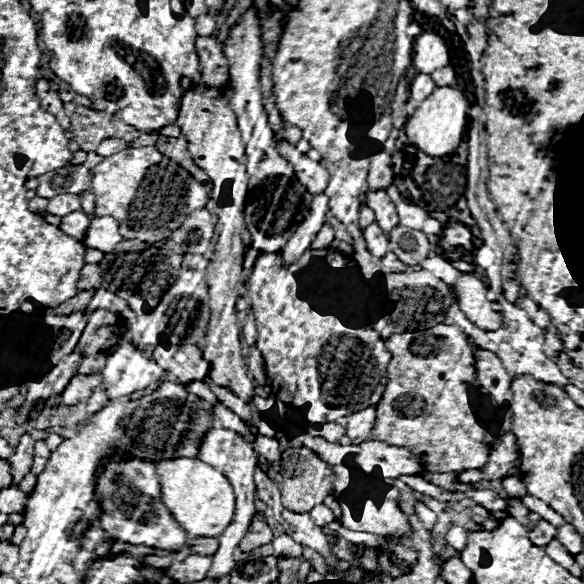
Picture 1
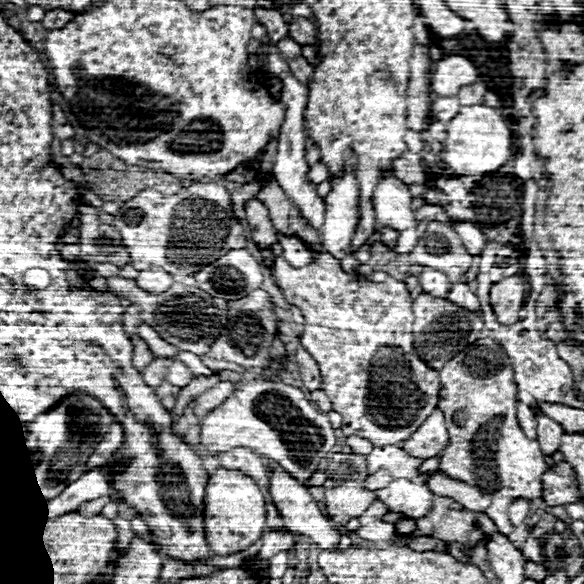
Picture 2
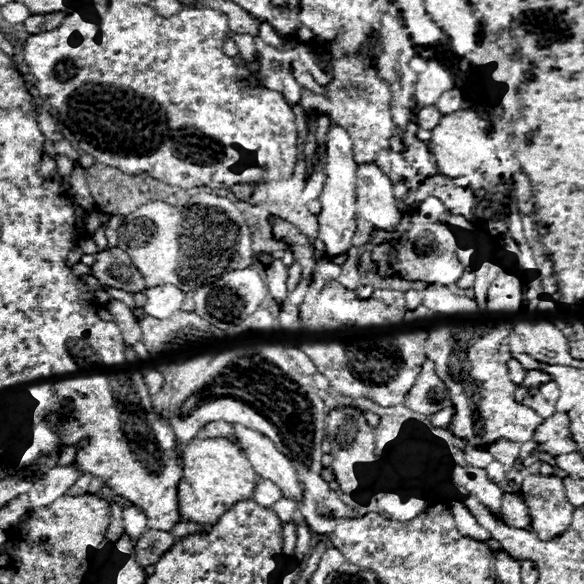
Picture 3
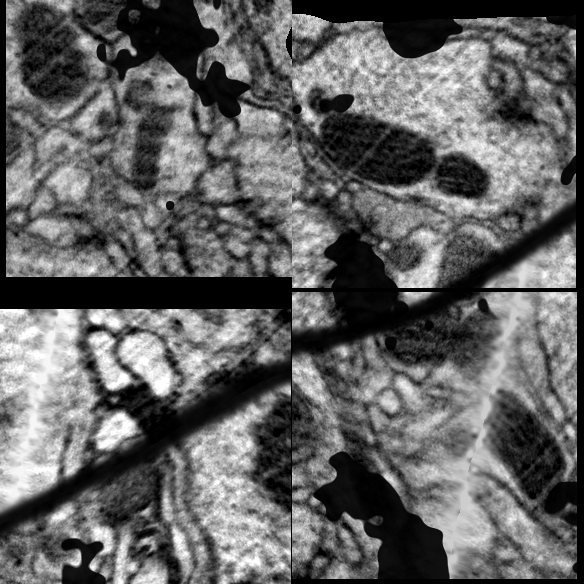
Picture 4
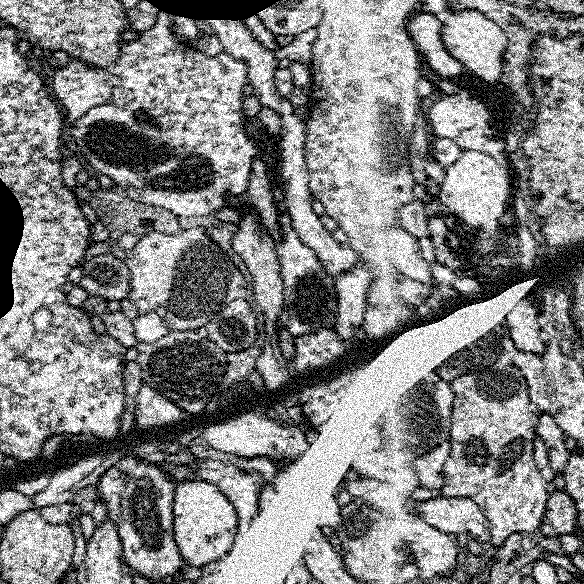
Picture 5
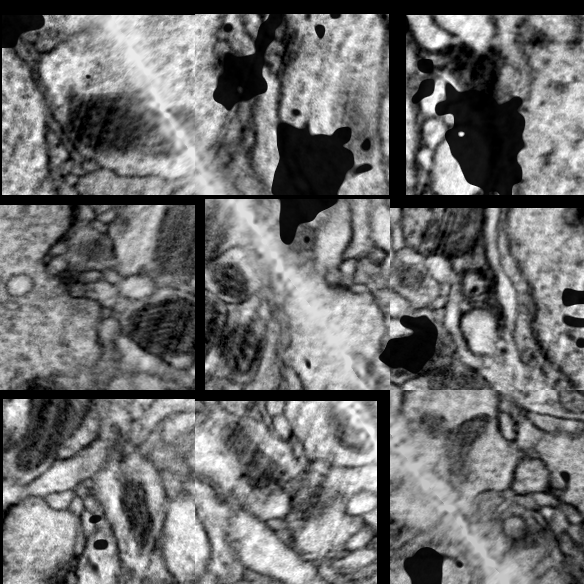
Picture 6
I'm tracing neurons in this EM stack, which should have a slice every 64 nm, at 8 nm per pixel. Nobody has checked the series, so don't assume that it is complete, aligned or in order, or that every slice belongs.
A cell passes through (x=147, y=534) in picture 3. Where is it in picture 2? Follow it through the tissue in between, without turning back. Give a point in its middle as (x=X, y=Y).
(x=174, y=572)

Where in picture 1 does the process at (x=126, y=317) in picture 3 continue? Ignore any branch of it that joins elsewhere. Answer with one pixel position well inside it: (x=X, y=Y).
(x=90, y=275)

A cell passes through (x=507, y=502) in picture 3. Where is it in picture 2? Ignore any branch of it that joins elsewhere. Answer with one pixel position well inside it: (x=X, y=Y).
(x=535, y=571)

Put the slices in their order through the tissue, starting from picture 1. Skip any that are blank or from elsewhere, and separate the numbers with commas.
1, 5, 6, 2, 4, 3

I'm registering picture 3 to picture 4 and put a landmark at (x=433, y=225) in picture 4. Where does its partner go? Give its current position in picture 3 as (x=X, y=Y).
(x=164, y=200)

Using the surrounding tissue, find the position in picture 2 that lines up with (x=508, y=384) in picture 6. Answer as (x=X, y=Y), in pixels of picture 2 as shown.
(x=525, y=357)

